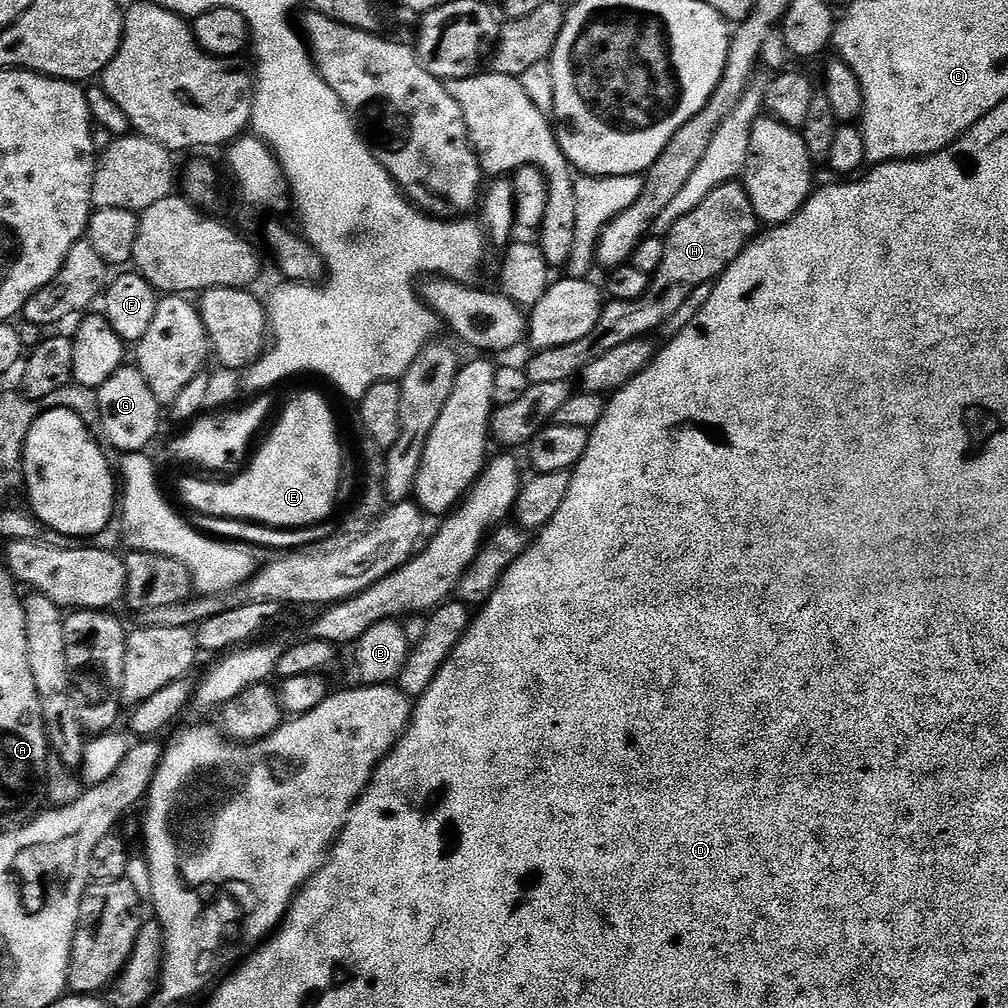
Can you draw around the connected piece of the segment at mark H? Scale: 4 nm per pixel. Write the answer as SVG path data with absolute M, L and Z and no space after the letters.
M743 183L723 184L710 190L710 194L706 194L706 198L702 198L702 202L698 202L690 214L678 218L678 222L674 222L663 237L662 266L658 266L656 273L649 279L646 294L634 302L609 299L598 318L598 326L594 326L590 334L578 338L578 342L566 342L566 346L533 351L533 356L526 363L529 384L575 381L582 369L590 366L590 362L597 358L610 354L610 350L631 340L651 337L655 328L662 327L667 320L674 319L683 310L684 303L703 284L708 286L719 280L730 262L742 254L757 232L754 206L750 206L750 198Z

